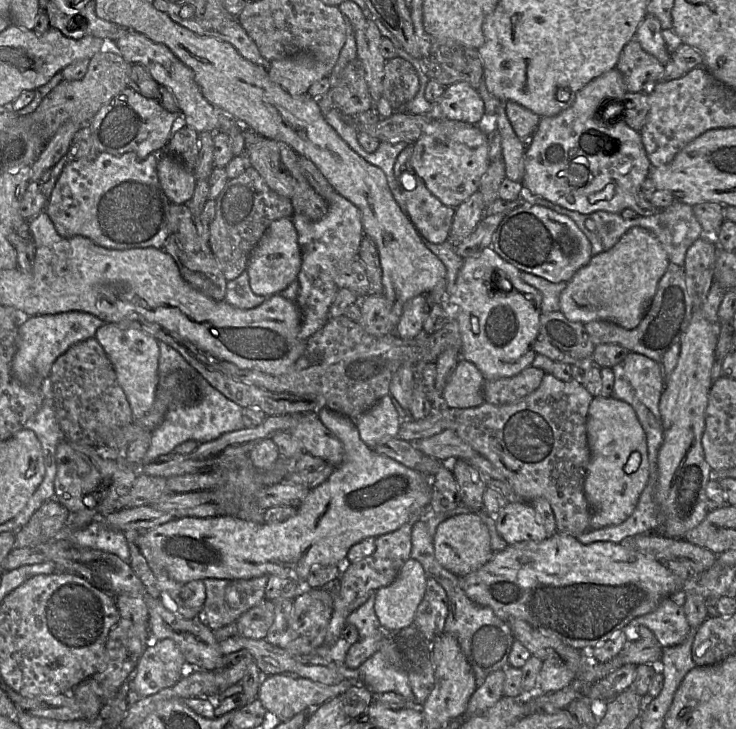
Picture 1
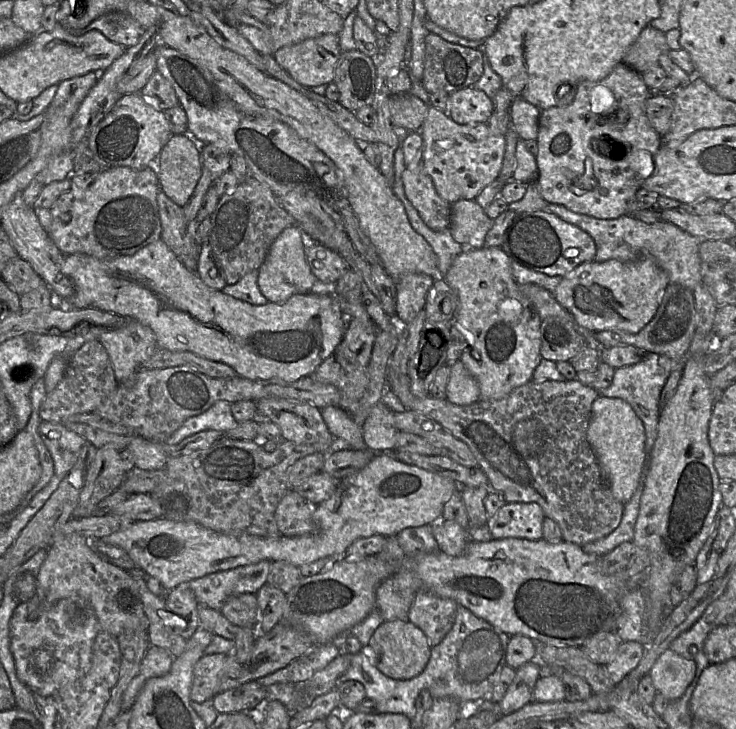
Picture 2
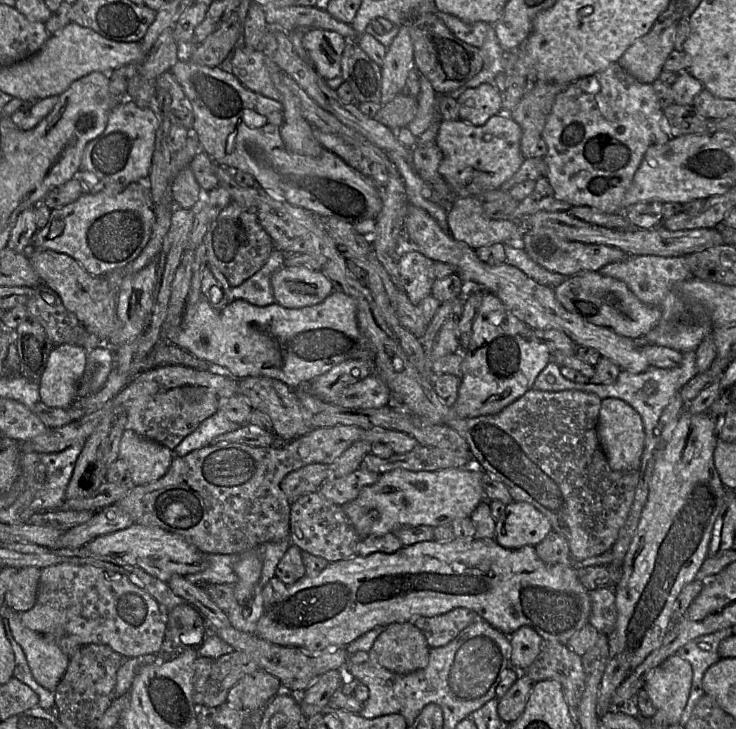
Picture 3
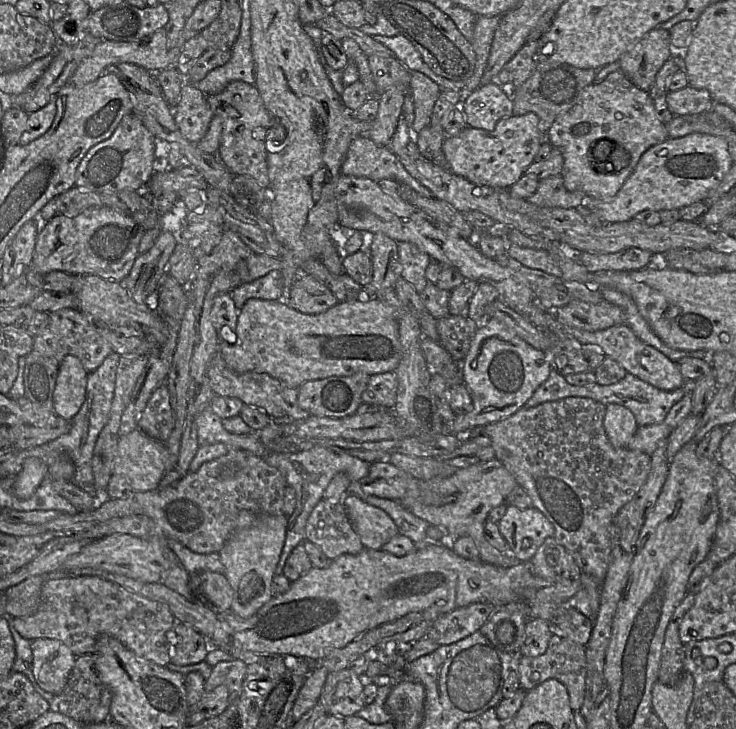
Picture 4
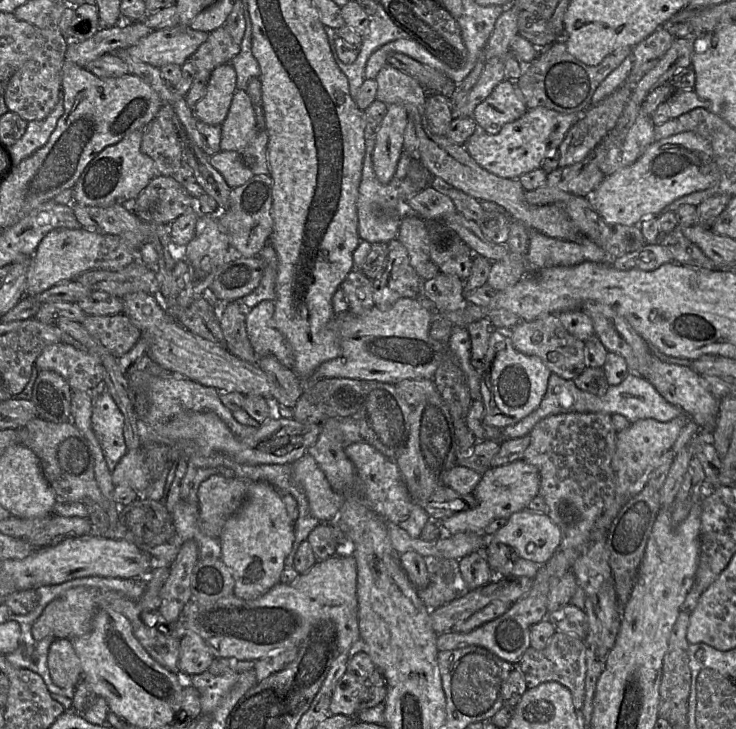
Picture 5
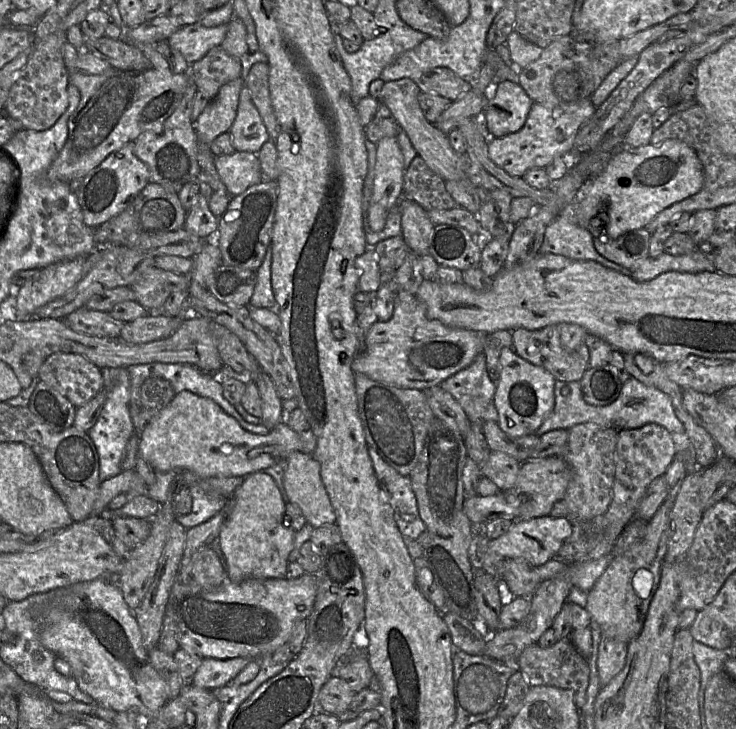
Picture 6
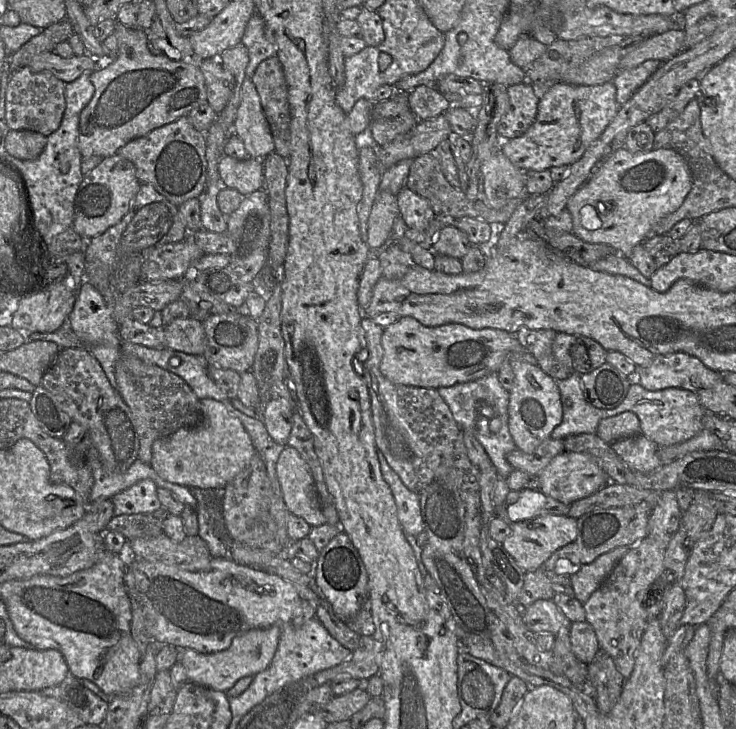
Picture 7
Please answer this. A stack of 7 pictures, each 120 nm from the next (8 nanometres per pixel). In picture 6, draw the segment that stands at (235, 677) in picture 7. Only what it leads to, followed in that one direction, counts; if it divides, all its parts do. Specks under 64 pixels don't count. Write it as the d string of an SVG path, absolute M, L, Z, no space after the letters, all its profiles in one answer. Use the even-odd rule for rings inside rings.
M243 657L229 660L203 658L191 684L209 690L225 686L251 661L251 659Z

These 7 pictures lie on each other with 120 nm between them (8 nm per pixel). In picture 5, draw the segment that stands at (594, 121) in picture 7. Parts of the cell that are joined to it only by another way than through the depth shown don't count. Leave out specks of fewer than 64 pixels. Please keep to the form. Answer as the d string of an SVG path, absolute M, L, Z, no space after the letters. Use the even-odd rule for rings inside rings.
M547 108L527 109L517 120L505 124L498 134L482 131L474 133L463 145L472 159L483 169L500 178L518 179L537 170L542 160L557 151L566 133L580 119L583 112L561 114Z

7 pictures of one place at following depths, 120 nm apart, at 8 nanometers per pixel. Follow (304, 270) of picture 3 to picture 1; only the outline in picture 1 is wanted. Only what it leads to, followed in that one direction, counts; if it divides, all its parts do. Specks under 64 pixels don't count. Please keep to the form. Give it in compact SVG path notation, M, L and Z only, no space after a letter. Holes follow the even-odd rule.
M290 218L275 220L249 256L246 271L249 275L250 288L256 295L266 298L279 294L297 280L300 267L301 251L293 222Z

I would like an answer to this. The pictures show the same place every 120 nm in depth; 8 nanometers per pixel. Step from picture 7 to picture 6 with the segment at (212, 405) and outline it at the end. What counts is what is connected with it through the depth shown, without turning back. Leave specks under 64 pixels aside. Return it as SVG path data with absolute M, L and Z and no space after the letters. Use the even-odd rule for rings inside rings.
M182 391L147 424L140 435L138 453L155 472L190 471L201 479L207 479L244 476L264 470L278 461L285 461L292 452L300 451L300 444L299 436L285 423L285 419L265 435L253 434L244 430L212 399Z

